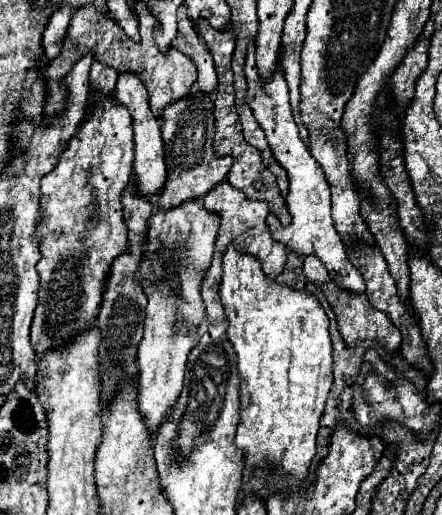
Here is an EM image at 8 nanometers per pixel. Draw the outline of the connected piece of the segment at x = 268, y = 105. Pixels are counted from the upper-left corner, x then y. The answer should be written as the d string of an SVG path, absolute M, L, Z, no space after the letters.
M249 41L247 57L245 57L245 77L247 77L247 103L253 109L253 115L261 129L265 131L265 137L269 141L269 147L279 161L279 165L287 171L289 175L289 193L285 197L287 209L291 213L291 223L281 225L281 221L275 215L267 217L267 225L271 229L273 239L283 243L287 249L295 251L297 255L317 255L321 257L323 265L327 267L329 275L333 275L333 281L339 283L343 289L351 289L355 293L365 291L365 281L355 265L347 259L343 239L333 227L331 211L329 211L329 185L325 183L325 175L321 175L321 167L317 167L317 161L309 157L307 145L299 137L299 127L293 121L291 105L289 105L289 93L287 93L287 83L283 77L283 59L281 55L277 57L275 69L271 79L263 79L257 71L255 65L255 41Z

